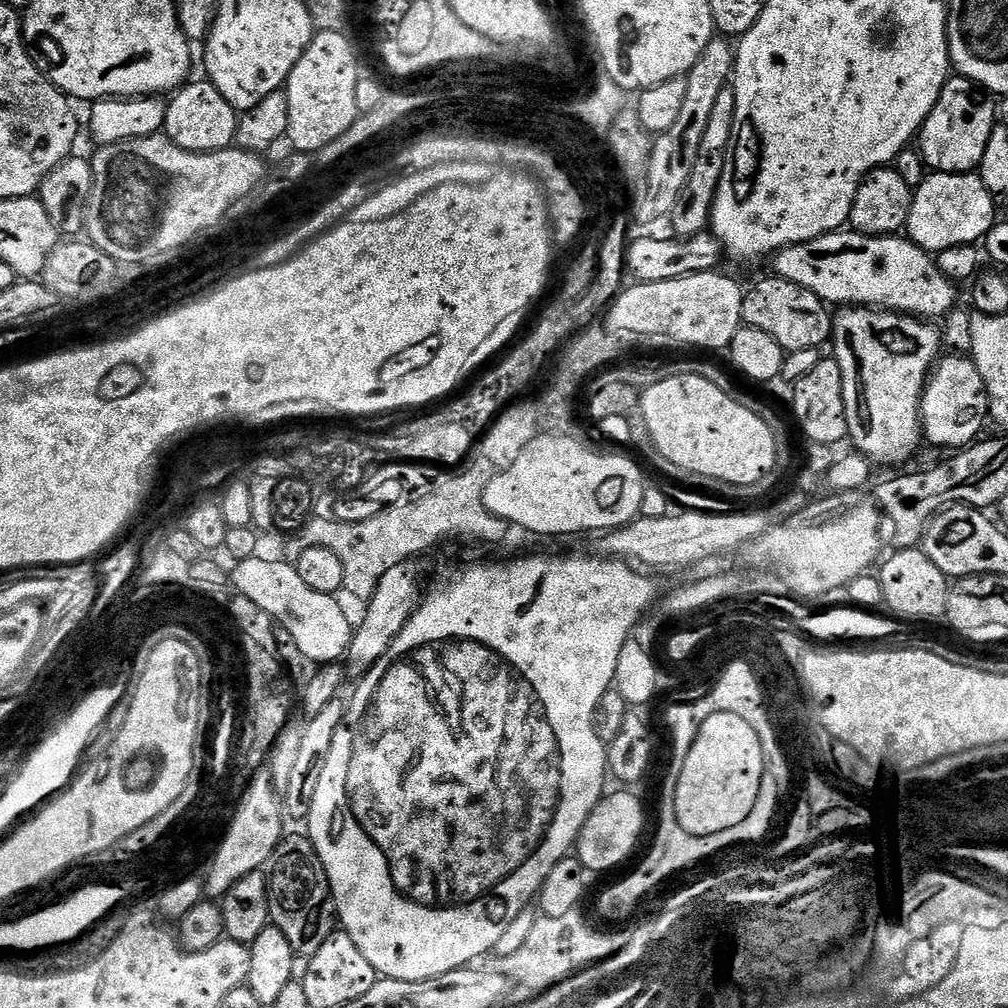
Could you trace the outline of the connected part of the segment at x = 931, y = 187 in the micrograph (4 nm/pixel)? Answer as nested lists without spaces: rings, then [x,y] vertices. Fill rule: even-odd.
[[[932,172],[925,175],[924,181],[912,193],[912,205],[906,225],[907,239],[929,254],[950,250],[950,246],[979,245],[992,225],[997,223],[996,204],[990,190],[982,186],[979,175],[971,172]]]

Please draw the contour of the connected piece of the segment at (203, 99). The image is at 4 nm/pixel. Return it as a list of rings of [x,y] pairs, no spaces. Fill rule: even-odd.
[[[207,79],[194,80],[185,83],[167,101],[163,135],[187,152],[221,152],[224,148],[233,147],[238,119],[236,109],[226,102],[226,98],[222,98],[222,94],[218,94]]]

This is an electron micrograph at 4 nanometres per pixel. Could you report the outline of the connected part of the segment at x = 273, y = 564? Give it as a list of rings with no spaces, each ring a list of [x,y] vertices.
[[[262,556],[237,561],[230,572],[230,584],[237,595],[255,602],[285,631],[293,647],[308,660],[321,666],[341,661],[352,644],[355,627],[345,619],[334,595],[311,590],[299,577],[293,563],[268,560]]]

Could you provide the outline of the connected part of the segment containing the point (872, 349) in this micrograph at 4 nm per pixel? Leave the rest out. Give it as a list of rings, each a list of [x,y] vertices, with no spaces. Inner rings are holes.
[[[848,306],[835,313],[832,321],[832,338],[830,341],[831,355],[838,362],[838,370],[842,370],[842,402],[846,402],[846,426],[848,427],[847,439],[857,453],[868,457],[873,465],[896,464],[899,460],[908,460],[916,452],[916,447],[922,444],[921,427],[921,400],[923,398],[925,385],[929,381],[930,373],[937,363],[940,352],[940,332],[935,323],[915,316],[906,316],[899,312],[885,312],[879,308],[862,308],[859,306]]]

